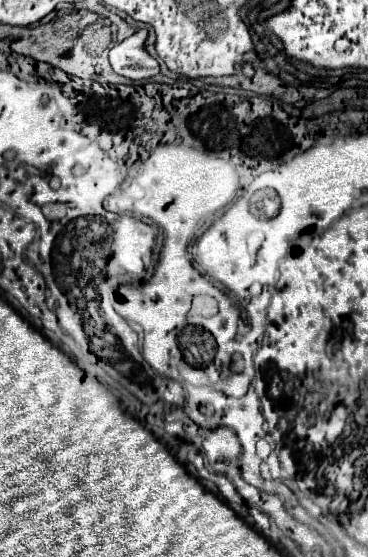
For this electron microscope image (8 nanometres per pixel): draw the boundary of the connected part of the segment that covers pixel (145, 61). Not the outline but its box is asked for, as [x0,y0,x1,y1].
[110,29,160,81]

